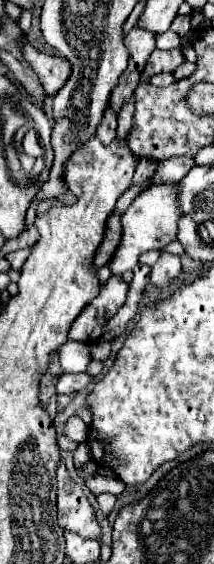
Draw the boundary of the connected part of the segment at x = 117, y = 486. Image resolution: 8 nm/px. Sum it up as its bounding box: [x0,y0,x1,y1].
[86,473,124,495]

